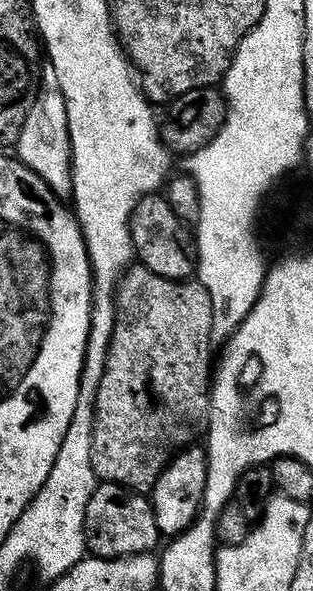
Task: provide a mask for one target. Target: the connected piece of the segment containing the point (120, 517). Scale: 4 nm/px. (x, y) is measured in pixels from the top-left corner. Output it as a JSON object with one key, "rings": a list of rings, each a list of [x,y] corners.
{"rings":[[[100,482],[85,505],[83,526],[85,547],[92,556],[120,559],[126,555],[146,555],[154,552],[161,532],[155,520],[155,508],[146,494],[122,487],[119,483]]]}

